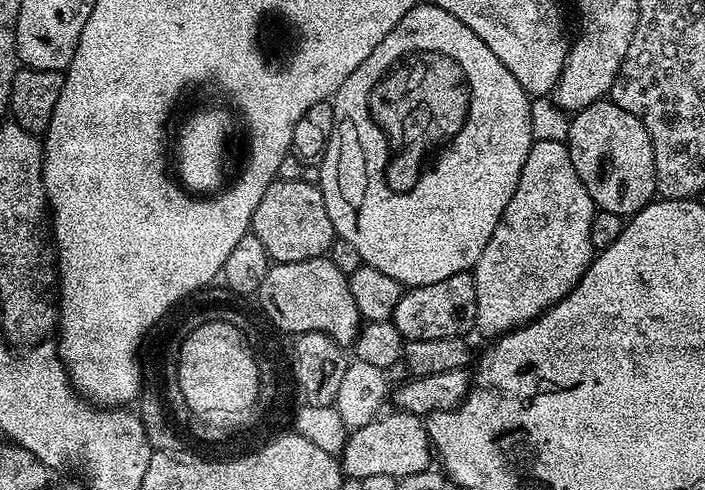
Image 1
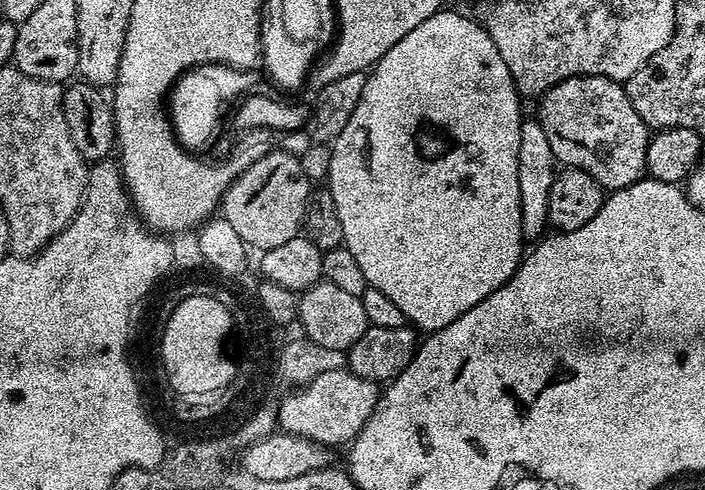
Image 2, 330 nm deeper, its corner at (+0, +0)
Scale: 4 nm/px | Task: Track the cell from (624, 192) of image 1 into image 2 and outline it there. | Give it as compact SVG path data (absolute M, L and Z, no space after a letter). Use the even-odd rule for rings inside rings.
M571 76L548 89L539 104L540 125L561 165L590 174L605 190L645 179L650 129L630 106L623 83L605 76Z

